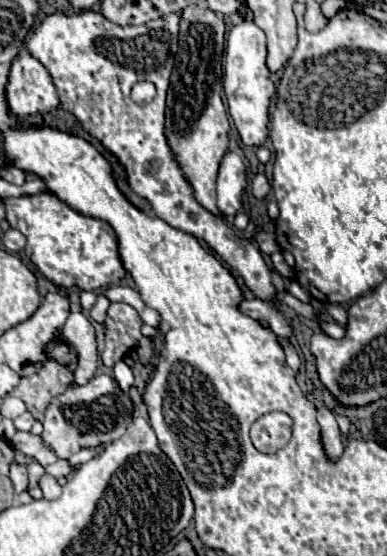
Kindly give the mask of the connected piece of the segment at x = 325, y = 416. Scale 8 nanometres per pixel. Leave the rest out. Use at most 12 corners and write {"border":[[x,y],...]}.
{"border":[[318,409],[324,451],[338,461],[344,443],[330,409]]}

